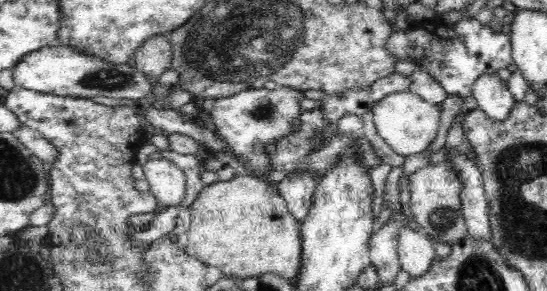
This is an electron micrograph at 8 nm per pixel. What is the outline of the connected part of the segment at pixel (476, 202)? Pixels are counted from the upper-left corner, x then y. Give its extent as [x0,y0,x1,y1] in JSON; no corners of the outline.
[448,148,493,241]

